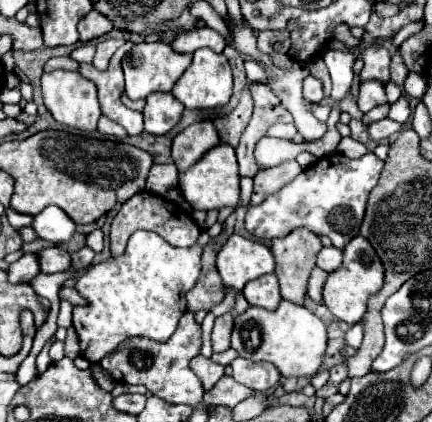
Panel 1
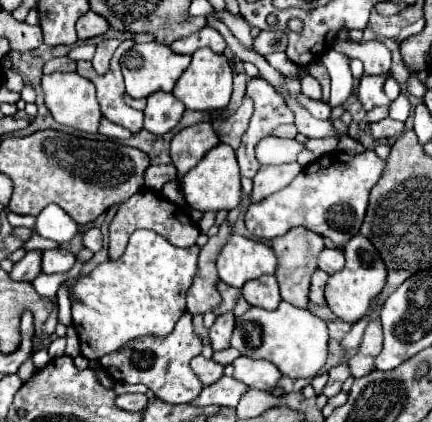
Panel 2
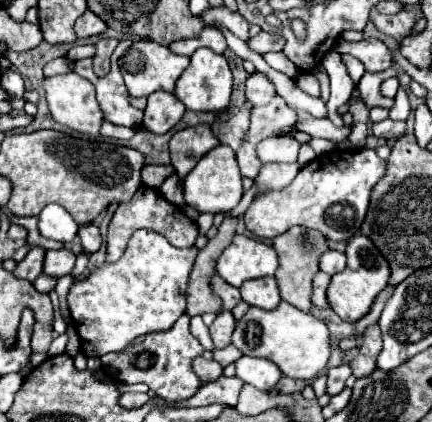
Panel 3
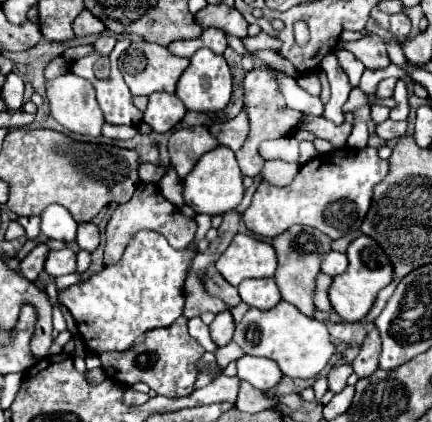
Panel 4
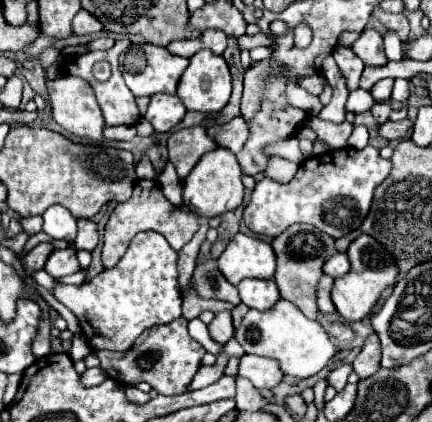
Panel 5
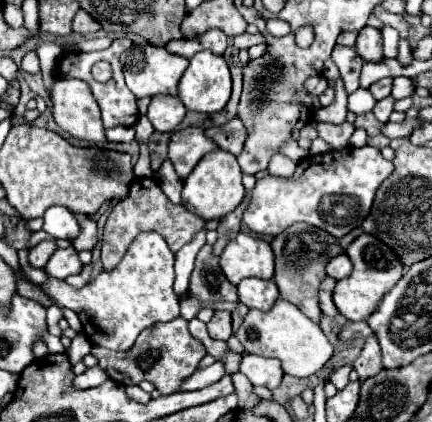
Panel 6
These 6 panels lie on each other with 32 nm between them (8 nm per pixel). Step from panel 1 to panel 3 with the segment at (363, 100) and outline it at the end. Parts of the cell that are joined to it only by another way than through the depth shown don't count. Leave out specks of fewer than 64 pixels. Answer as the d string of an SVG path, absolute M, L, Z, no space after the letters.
M390 66L384 72L366 72L362 76L362 80L358 82L358 90L360 90L360 96L362 96L362 100L366 102L368 108L372 108L372 106L384 106L384 108L390 109L394 106L394 99L384 98L380 94L380 84L382 84L382 80L386 80L390 76L396 76L396 74L398 74L396 68Z

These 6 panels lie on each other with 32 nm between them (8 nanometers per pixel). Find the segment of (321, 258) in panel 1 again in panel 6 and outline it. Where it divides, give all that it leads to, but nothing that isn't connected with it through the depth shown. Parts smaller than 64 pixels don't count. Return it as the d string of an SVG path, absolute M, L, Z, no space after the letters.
M340 254L340 256L336 256L334 260L328 262L326 272L334 280L342 280L342 278L346 278L352 272L352 262L350 262L350 258L346 254Z

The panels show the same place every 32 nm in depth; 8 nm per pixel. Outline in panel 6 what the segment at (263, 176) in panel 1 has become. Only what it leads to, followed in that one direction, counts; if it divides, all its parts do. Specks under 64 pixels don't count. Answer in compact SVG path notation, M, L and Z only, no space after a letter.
M275 154L272 156L268 166L268 172L270 174L274 174L274 176L292 176L292 172L294 172L294 168L296 168L297 164L286 161L285 164L282 162L282 164L278 164L279 158L282 155Z

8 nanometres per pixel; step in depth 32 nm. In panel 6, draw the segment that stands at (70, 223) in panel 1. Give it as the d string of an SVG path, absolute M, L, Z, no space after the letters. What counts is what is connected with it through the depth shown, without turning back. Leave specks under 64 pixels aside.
M52 206L43 216L43 230L52 234L54 238L66 238L74 240L80 234L80 226L74 218L74 214L64 206Z

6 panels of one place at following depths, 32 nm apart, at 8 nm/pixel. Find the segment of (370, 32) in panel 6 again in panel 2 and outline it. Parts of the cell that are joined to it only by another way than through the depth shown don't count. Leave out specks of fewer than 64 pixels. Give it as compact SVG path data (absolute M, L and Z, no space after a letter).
M334 40L334 50L344 52L350 58L358 58L364 64L364 74L386 74L390 70L390 50L380 40L370 42L346 42Z

